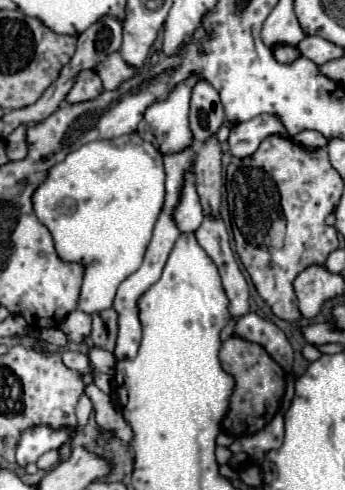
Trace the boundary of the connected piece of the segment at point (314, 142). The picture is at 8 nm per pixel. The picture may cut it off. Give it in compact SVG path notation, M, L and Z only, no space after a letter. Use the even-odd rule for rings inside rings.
M300 131L298 135L292 137L298 145L306 147L306 149L320 149L320 147L326 147L328 145L328 139L322 135L322 133L314 133L314 131Z

